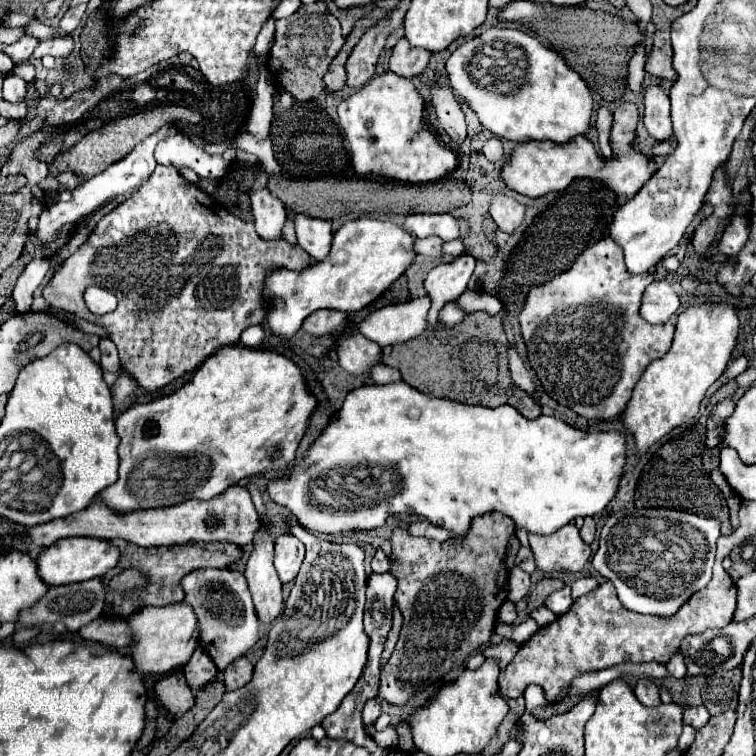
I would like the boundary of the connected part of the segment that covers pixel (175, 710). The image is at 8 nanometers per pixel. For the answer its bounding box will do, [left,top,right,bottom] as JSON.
[154,670,194,716]

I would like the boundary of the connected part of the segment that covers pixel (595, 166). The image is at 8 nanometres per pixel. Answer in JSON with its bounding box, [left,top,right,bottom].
[500,102,654,198]

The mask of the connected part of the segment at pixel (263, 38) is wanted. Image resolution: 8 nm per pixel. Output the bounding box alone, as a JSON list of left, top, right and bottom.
[254,18,274,56]

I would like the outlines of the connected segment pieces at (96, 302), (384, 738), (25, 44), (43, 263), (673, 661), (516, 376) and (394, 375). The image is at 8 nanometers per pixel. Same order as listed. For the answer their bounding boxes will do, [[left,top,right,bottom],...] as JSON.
[[84,286,116,316],[374,726,394,748],[4,36,38,66],[14,260,50,314],[666,652,686,678],[508,348,540,404],[372,364,402,384]]

